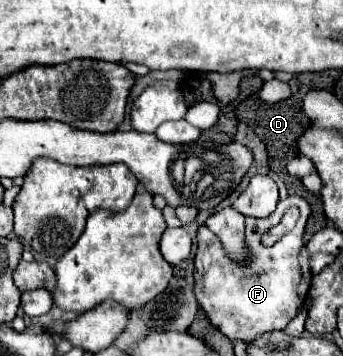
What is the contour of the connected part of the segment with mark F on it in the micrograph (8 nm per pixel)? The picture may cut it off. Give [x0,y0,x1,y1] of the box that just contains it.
[194,196,312,340]

